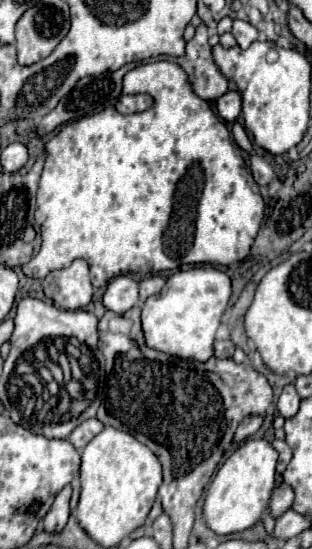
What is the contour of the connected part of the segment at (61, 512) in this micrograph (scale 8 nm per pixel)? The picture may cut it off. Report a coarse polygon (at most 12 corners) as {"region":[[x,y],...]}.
{"region":[[72,484],[64,486],[44,516],[44,530],[66,526]]}

